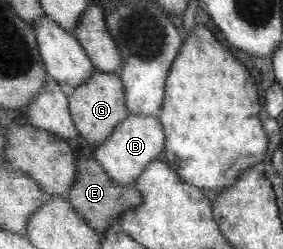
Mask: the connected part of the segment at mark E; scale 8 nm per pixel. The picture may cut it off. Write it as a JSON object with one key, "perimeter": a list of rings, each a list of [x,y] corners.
{"perimeter":[[[81,155],[77,160],[77,180],[72,184],[71,192],[65,199],[77,212],[84,216],[84,219],[92,225],[97,232],[105,233],[111,229],[112,224],[118,222],[119,215],[123,211],[137,207],[141,204],[143,197],[135,190],[135,187],[117,185],[104,171],[104,168],[94,159],[84,158]]]}

